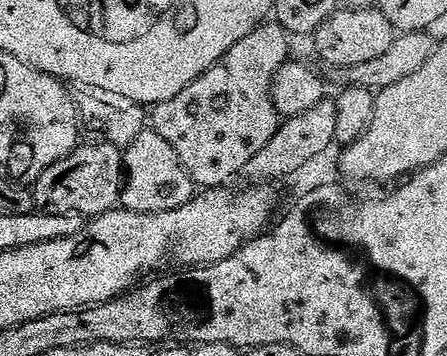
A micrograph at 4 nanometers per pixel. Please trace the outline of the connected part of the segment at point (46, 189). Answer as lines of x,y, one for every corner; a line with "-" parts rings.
83,143
75,148
72,154
68,154
60,162
48,166
48,170
44,170
44,174
40,174
40,178
34,181
32,191
34,193
34,206
37,211
56,214
57,216
93,218
103,216
105,212
115,211
119,207
124,187
123,149
118,148
115,144
94,143
98,144

